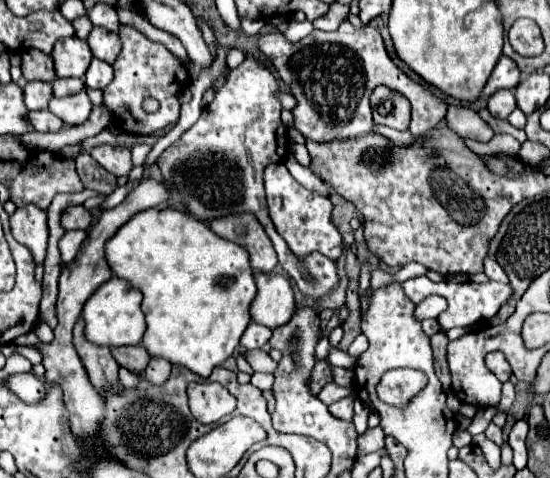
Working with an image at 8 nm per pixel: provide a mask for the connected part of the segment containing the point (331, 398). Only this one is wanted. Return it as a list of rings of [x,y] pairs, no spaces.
[[[328,383],[328,385],[324,385],[322,391],[318,393],[318,399],[322,399],[326,405],[332,405],[334,401],[338,401],[338,399],[342,399],[342,397],[346,397],[346,395],[350,395],[350,393],[352,393],[352,389],[344,389],[344,387],[338,387],[338,385],[334,385],[334,383]]]

